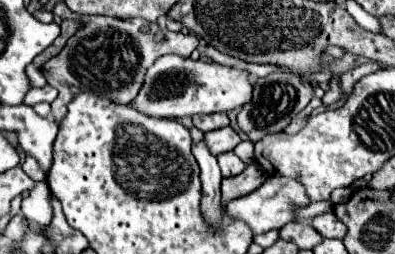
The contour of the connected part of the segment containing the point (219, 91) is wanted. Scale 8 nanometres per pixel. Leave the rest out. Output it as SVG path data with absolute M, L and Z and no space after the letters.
M161 56L145 72L143 88L135 98L133 106L155 118L183 118L193 114L215 114L229 112L251 102L253 84L249 72L217 62L191 60L183 56Z

